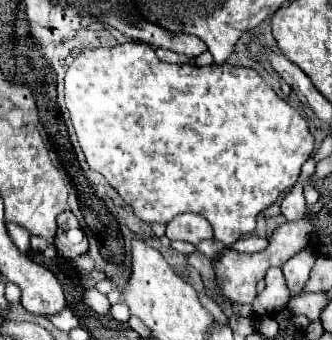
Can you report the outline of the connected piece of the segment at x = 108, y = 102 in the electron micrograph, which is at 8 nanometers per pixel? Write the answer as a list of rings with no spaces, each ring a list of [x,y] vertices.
[[[126,42],[126,44],[114,46],[114,48],[94,48],[94,50],[82,52],[68,68],[64,86],[66,86],[64,88],[66,108],[70,112],[70,120],[74,124],[74,130],[76,130],[76,136],[78,136],[78,142],[82,146],[88,166],[92,170],[100,172],[108,180],[108,184],[122,196],[122,200],[132,206],[134,214],[148,224],[154,224],[154,222],[166,224],[174,216],[184,214],[184,212],[200,214],[212,224],[216,240],[220,240],[224,246],[232,246],[236,240],[240,240],[242,236],[250,234],[256,228],[256,216],[264,208],[274,204],[282,192],[286,192],[294,186],[302,164],[314,152],[314,136],[310,134],[306,120],[288,102],[278,98],[278,94],[252,68],[236,68],[230,64],[222,64],[222,66],[216,66],[216,64],[212,64],[212,66],[166,64],[166,62],[158,60],[152,46],[148,46],[144,42]]]

